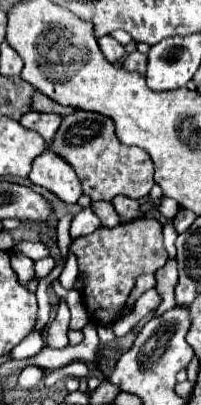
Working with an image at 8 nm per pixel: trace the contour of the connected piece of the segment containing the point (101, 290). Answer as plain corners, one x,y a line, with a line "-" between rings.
139,217
117,227
99,227
89,235
73,239
69,245
69,253
77,257
81,271
79,293
89,321
95,325
115,323
125,309
125,301
137,277
143,273
155,273
159,267
165,265
169,257
163,245
161,223
153,217

